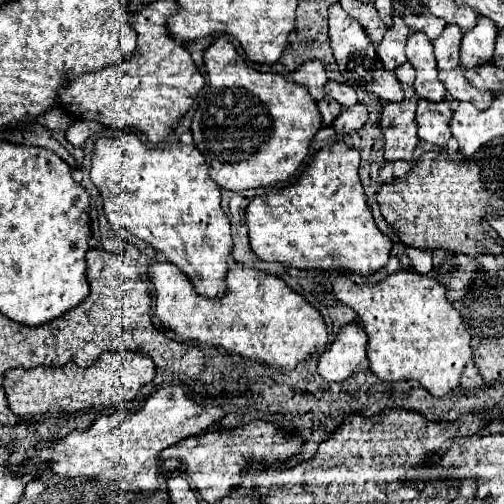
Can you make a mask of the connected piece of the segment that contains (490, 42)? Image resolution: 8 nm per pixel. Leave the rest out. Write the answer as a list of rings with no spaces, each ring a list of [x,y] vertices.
[[[477,16],[475,28],[467,30],[461,40],[461,64],[463,68],[475,68],[487,64],[493,58],[497,38],[497,26],[487,16]]]

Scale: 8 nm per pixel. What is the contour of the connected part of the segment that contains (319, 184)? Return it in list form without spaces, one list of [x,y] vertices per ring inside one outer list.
[[[331,142],[313,156],[311,164],[297,184],[255,196],[245,210],[253,252],[265,262],[281,262],[293,268],[343,268],[355,274],[373,274],[383,268],[389,260],[391,240],[377,228],[371,216],[363,186],[357,176],[357,168],[359,152],[345,142]]]

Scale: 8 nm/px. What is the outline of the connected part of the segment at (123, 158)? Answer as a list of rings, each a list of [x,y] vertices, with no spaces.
[[[119,134],[115,138],[99,138],[93,148],[91,180],[103,198],[103,210],[115,230],[127,230],[137,238],[163,252],[195,286],[201,296],[215,298],[225,288],[225,274],[231,254],[229,218],[221,210],[221,190],[209,178],[209,166],[197,148],[181,142],[161,148],[145,146],[135,134]]]

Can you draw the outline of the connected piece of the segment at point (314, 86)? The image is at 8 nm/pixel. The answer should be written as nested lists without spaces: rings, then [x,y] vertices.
[[[309,60],[305,64],[301,64],[293,74],[291,78],[297,82],[297,84],[303,84],[309,88],[309,94],[313,96],[313,100],[321,100],[325,96],[325,82],[327,82],[327,76],[325,76],[325,68],[323,64],[319,64],[317,60]]]

